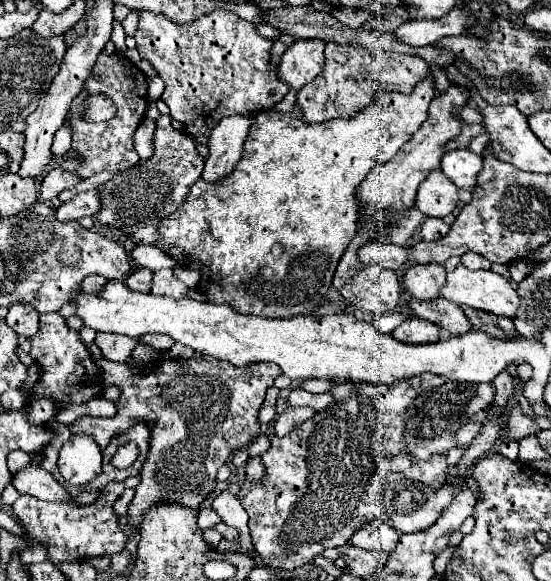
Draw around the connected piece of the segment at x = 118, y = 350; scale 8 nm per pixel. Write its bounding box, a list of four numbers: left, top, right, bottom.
[95,333,137,363]

